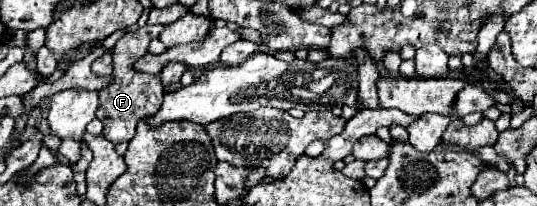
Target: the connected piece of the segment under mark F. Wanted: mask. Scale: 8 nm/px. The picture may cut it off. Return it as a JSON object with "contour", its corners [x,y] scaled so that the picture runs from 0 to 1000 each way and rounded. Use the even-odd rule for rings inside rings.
{"contour":[[[268,121],[253,150],[238,150],[231,180],[223,180],[216,199],[216,218],[209,228],[209,286],[212,286],[212,354],[209,354],[209,403],[194,432],[182,442],[186,471],[186,510],[179,539],[179,568],[194,597],[194,636],[190,655],[197,675],[205,675],[209,694],[227,694],[227,684],[242,684],[250,665],[253,636],[253,597],[272,568],[283,558],[287,539],[294,539],[294,519],[302,510],[302,461],[305,461],[305,422],[298,403],[294,364],[276,364],[276,354],[261,354],[250,335],[250,306],[268,277],[276,257],[276,209],[283,189],[291,189],[298,170],[305,131],[302,121]]]}

